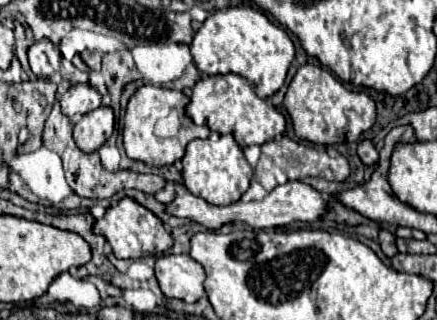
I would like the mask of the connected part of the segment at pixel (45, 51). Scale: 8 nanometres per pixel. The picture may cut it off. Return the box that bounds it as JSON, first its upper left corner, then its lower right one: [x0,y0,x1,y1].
[29,38,59,78]

